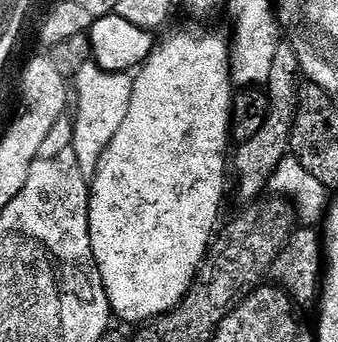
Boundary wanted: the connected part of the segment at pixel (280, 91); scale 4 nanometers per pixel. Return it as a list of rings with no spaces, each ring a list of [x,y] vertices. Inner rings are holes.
[[[279,42],[276,49],[276,57],[272,61],[272,73],[268,73],[268,81],[264,84],[264,90],[270,97],[270,108],[268,109],[268,117],[264,121],[264,129],[260,129],[260,133],[256,133],[256,137],[252,137],[252,141],[244,141],[237,144],[236,150],[232,155],[232,175],[238,178],[238,195],[245,201],[254,201],[259,198],[268,188],[270,178],[273,171],[280,165],[282,159],[285,159],[290,150],[290,134],[292,133],[292,125],[294,124],[294,112],[298,106],[298,88],[300,86],[300,76],[302,75],[302,66],[296,57],[296,53],[290,48],[289,42]]]

